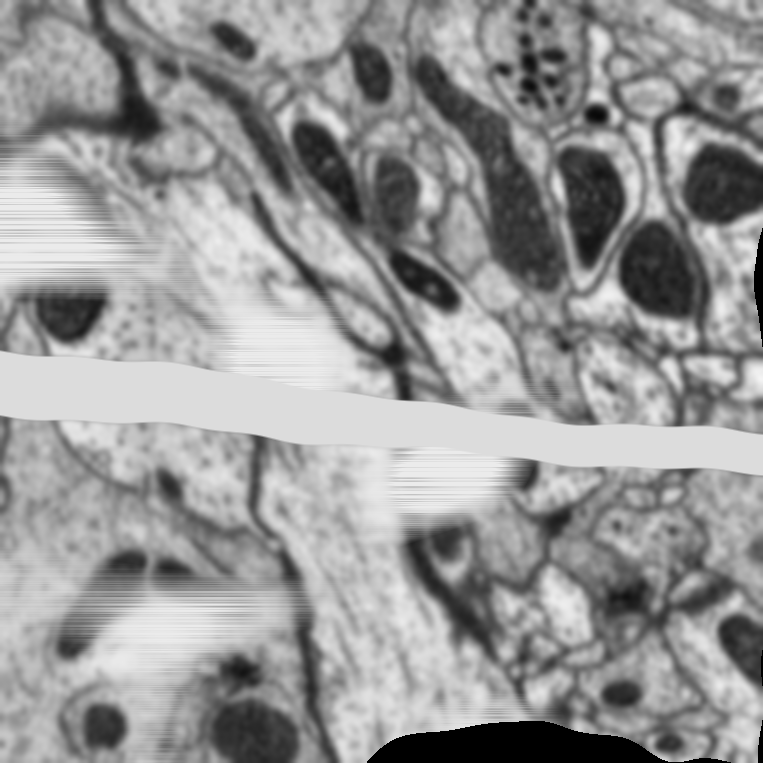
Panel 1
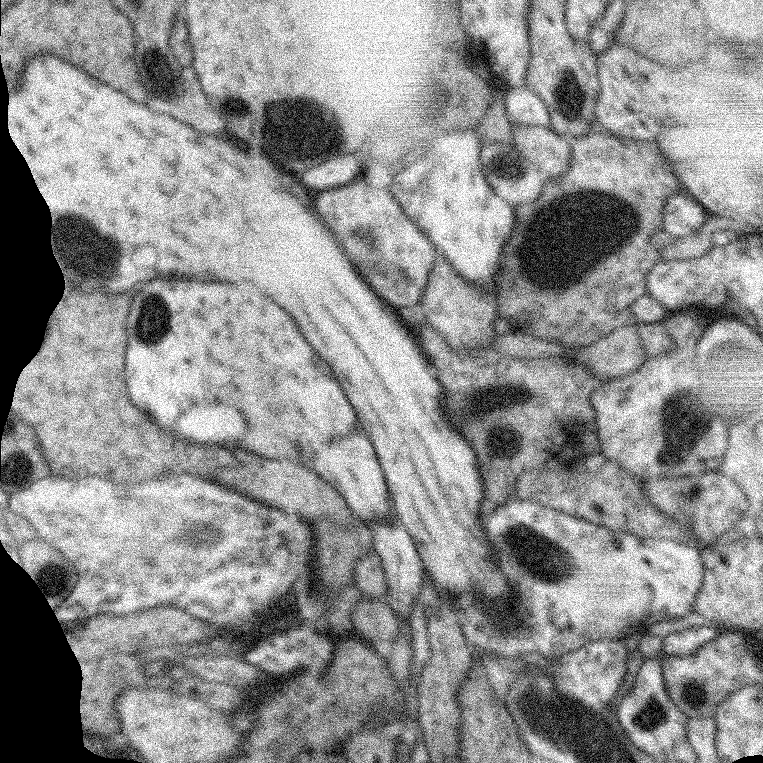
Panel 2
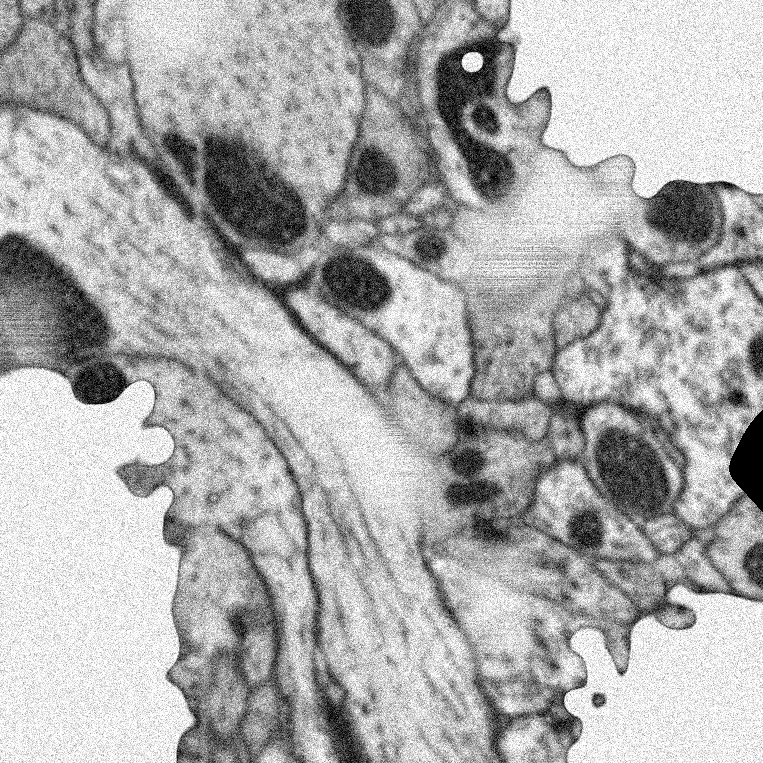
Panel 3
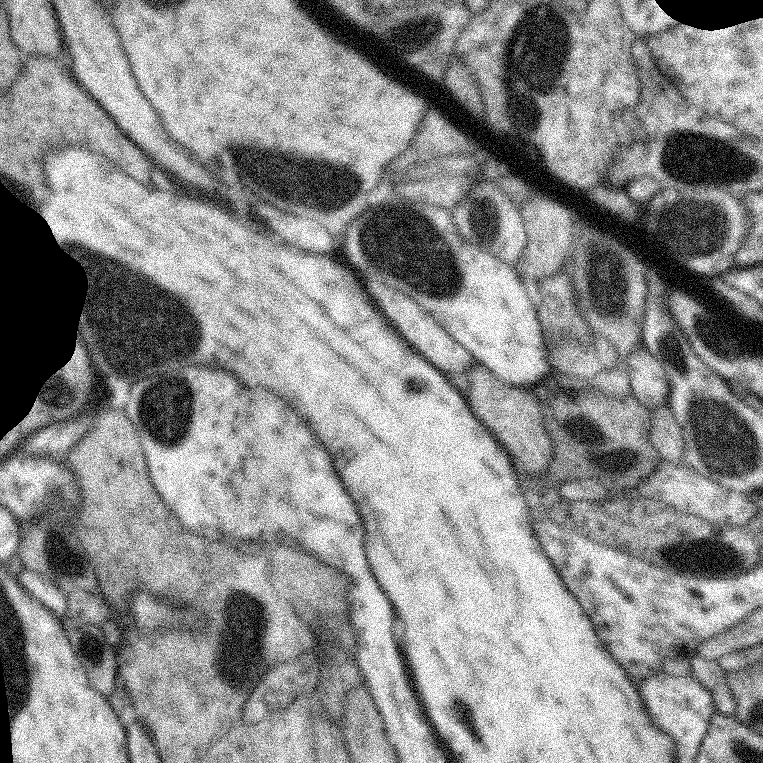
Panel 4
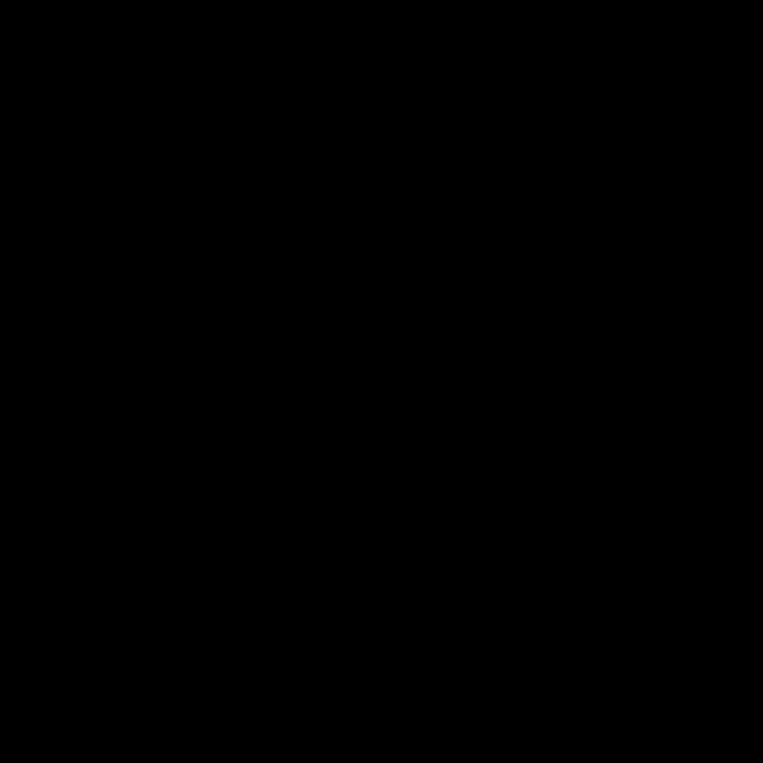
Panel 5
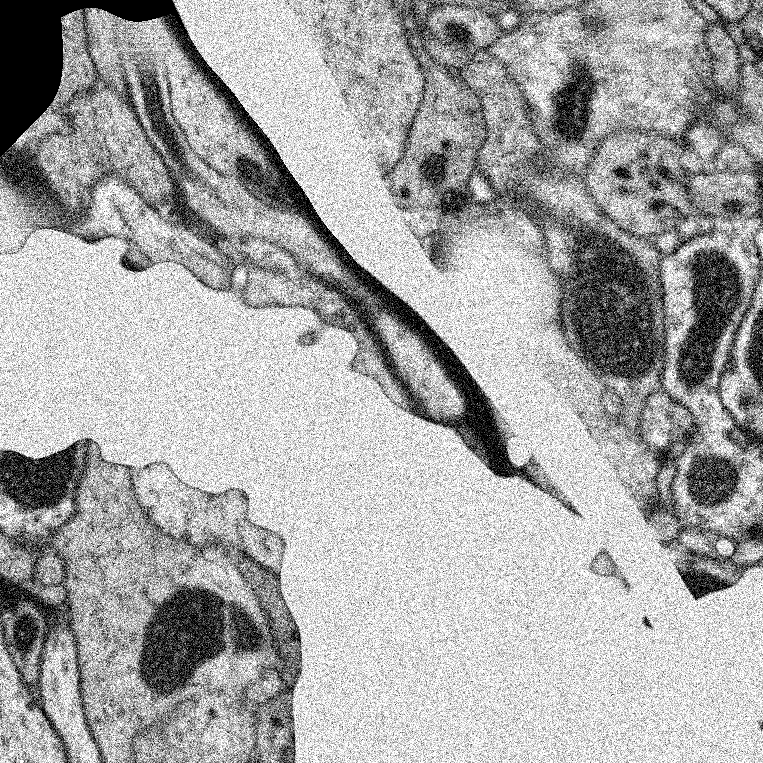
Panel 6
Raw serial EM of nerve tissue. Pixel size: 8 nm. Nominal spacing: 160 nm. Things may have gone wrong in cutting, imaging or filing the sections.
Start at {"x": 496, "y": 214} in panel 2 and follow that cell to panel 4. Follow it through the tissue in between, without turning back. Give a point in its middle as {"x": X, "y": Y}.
{"x": 483, "y": 305}

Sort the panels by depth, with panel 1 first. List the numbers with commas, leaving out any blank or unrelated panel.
1, 6, 4, 3, 2

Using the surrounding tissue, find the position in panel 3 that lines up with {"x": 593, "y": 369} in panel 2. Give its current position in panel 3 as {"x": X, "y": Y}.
{"x": 506, "y": 440}

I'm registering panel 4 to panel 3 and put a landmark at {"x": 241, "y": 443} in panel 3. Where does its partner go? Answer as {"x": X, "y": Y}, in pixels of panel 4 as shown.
{"x": 285, "y": 441}

